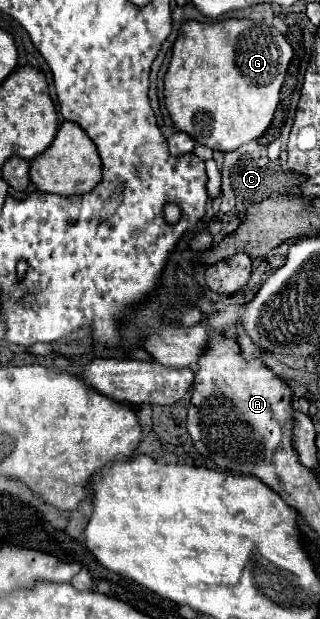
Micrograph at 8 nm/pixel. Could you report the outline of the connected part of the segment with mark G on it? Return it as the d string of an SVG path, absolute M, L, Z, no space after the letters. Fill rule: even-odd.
M228 19L220 23L186 21L172 47L172 59L164 77L164 103L174 127L190 135L196 145L206 145L222 153L236 151L240 145L262 137L278 107L280 87L290 61L292 47L274 27L250 19Z

